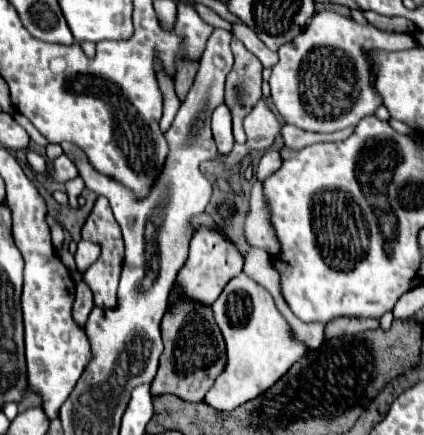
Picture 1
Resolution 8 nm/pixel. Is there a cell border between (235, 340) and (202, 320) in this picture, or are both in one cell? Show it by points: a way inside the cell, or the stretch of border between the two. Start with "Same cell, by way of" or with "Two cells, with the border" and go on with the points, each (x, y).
Two cells, with the border (203, 401), (208, 390), (214, 385), (215, 379), (222, 373), (223, 367), (226, 365), (225, 342), (214, 320), (211, 307)

